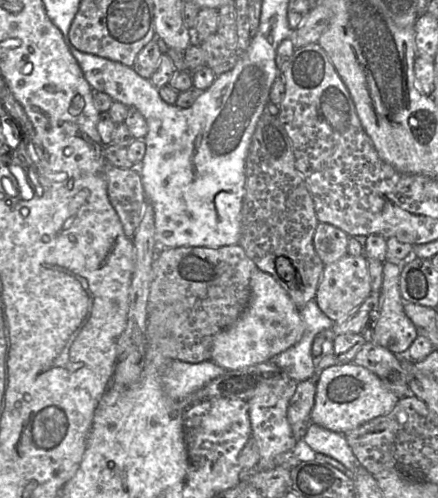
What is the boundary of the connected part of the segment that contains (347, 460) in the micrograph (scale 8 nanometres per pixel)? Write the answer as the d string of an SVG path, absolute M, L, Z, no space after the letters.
M311 423L303 441L313 452L327 455L342 463L354 480L354 473L360 464L349 447L345 435Z

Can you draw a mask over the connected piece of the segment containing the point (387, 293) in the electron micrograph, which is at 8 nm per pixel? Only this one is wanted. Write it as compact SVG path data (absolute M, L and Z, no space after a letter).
M383 263L383 283L380 291L380 309L367 332L367 342L380 345L397 356L405 356L418 336L412 321L404 312L404 301L399 289L402 265Z

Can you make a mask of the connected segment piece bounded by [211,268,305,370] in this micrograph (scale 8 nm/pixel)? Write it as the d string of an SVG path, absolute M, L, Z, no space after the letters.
M256 268L251 276L249 302L236 322L215 336L211 360L226 370L267 362L296 345L304 331L300 310L287 292L272 276Z

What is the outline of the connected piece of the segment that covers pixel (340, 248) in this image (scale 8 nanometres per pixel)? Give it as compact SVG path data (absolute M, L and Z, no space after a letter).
M319 222L313 236L313 245L324 265L328 265L347 254L348 240L349 236L343 230Z

